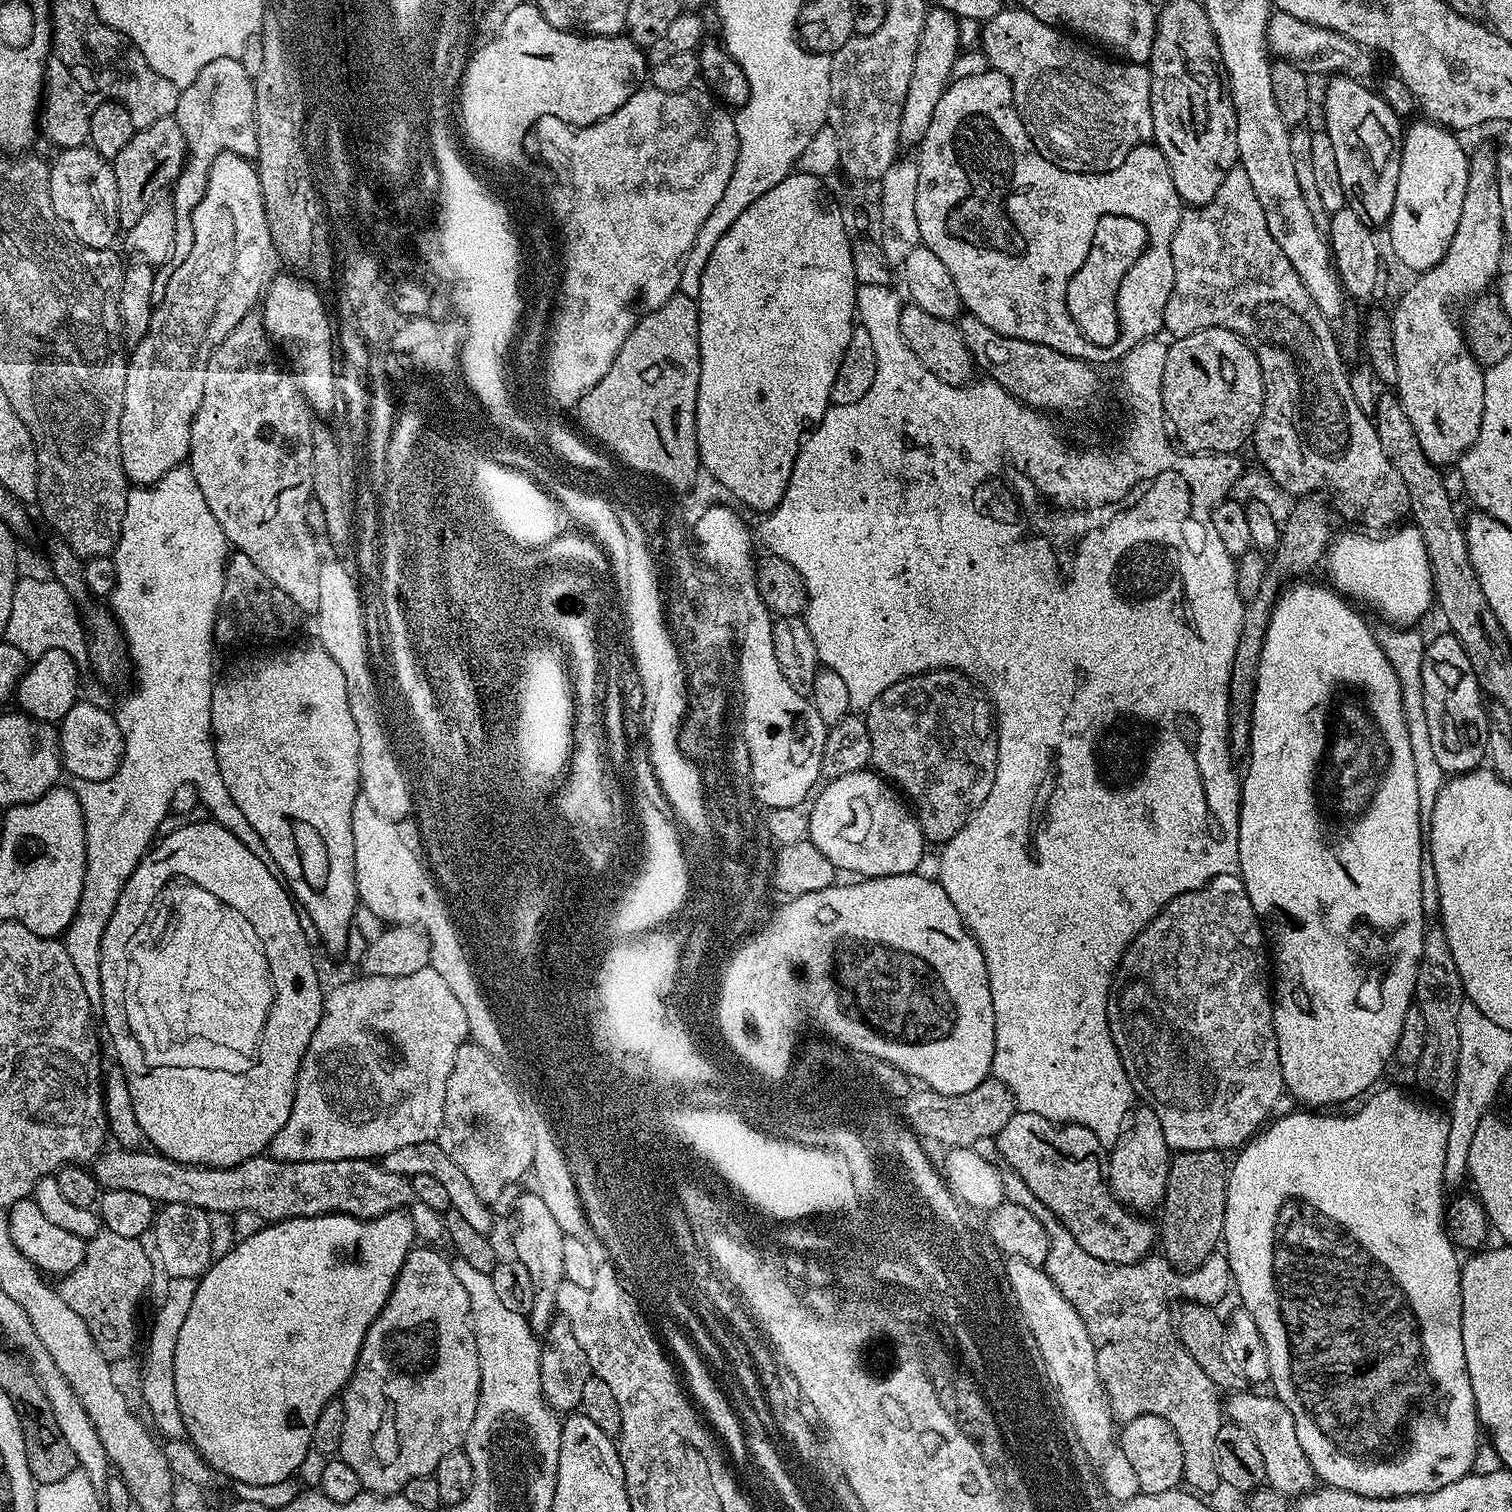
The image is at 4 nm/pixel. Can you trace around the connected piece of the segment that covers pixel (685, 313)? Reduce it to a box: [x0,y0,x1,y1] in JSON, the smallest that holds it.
[580,294,702,485]

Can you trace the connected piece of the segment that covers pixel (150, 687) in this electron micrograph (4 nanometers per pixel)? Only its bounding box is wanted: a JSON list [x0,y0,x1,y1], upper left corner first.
[62,466,284,1010]

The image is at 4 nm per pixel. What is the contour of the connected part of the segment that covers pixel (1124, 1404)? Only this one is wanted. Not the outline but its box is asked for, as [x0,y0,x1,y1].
[1003,1170,1233,1494]

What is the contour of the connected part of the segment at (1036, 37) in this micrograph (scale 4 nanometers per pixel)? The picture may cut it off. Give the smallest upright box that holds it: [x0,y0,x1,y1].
[982,6,1154,172]

